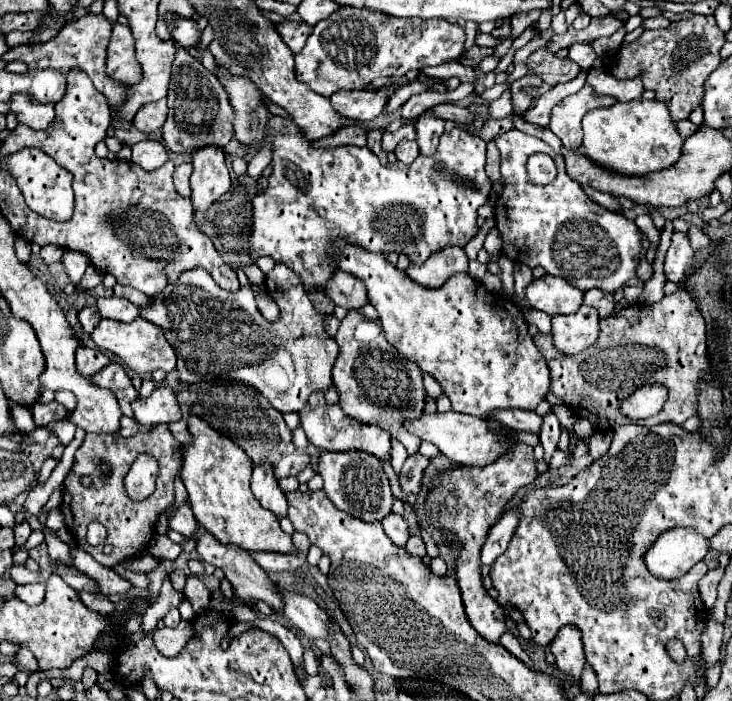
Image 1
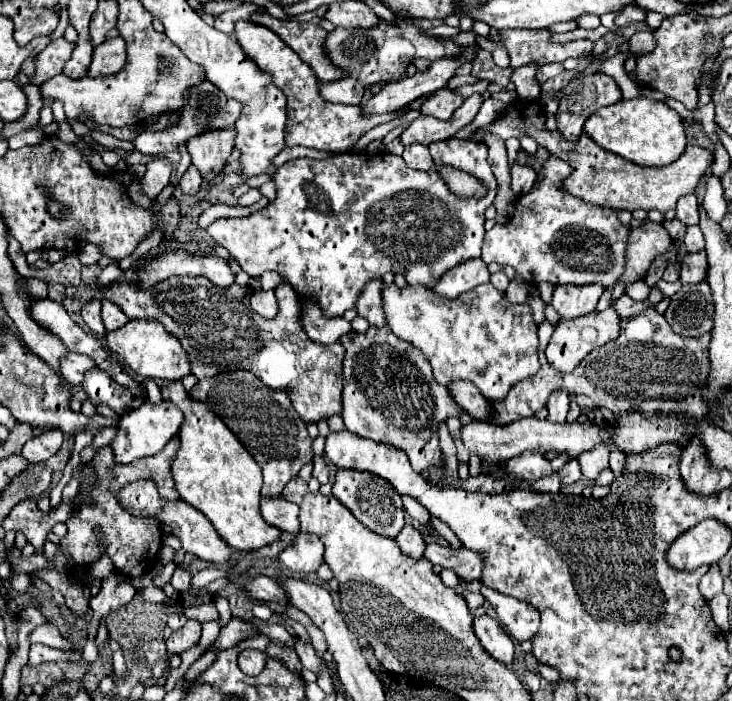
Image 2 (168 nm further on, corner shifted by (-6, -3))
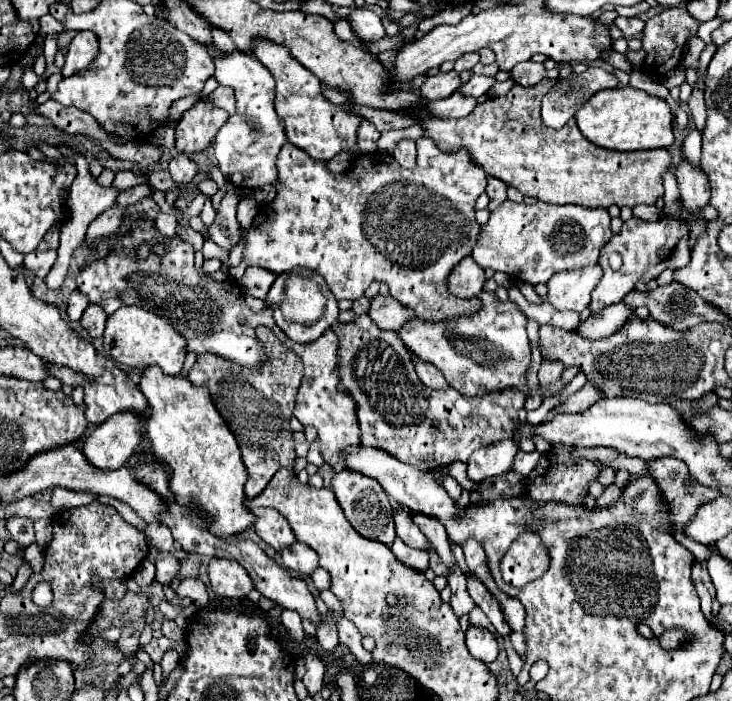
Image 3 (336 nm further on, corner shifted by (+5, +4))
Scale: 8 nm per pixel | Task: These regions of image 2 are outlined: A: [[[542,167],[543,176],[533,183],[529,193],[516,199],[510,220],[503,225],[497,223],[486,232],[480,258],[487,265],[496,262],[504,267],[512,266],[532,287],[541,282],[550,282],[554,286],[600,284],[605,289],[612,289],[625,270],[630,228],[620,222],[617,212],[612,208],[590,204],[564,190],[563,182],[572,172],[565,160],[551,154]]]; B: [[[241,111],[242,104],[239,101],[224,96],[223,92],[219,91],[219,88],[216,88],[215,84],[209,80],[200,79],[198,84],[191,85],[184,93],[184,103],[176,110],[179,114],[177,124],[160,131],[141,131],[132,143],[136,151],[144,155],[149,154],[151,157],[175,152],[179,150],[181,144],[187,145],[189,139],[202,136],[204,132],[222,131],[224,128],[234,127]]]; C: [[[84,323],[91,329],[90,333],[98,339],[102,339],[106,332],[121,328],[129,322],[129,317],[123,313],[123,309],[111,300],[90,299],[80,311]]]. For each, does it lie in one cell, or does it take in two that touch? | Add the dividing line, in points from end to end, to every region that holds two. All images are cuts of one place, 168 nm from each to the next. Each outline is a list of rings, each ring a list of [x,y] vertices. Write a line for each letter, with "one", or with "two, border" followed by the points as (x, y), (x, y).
A: one
B: one
C: two, border (102, 301), (100, 316), (106, 331)

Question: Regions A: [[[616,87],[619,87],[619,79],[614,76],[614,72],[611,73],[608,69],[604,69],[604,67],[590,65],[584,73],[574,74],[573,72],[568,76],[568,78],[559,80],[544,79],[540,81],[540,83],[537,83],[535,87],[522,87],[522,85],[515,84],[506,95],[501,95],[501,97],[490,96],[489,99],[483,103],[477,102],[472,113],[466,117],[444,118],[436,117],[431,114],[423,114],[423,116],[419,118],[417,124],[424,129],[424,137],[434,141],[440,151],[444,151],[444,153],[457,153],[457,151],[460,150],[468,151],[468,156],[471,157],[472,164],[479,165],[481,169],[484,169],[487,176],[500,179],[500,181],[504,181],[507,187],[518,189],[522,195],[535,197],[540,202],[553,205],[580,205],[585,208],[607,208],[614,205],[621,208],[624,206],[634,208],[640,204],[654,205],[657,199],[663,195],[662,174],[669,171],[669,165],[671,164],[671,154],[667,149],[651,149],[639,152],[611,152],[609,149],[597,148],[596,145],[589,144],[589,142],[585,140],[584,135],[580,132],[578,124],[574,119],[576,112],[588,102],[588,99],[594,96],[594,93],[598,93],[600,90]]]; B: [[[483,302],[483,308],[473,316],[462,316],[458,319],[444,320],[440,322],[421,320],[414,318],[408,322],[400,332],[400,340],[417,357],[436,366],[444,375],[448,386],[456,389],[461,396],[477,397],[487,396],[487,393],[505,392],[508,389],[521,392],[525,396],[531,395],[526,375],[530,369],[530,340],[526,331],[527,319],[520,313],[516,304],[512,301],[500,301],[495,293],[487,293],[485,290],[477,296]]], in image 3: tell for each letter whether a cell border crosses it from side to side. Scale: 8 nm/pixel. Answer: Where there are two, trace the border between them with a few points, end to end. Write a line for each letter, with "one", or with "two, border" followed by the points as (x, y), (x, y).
A: two, border (557, 80), (541, 99), (540, 115), (554, 128), (559, 128), (569, 119), (573, 119)
B: one

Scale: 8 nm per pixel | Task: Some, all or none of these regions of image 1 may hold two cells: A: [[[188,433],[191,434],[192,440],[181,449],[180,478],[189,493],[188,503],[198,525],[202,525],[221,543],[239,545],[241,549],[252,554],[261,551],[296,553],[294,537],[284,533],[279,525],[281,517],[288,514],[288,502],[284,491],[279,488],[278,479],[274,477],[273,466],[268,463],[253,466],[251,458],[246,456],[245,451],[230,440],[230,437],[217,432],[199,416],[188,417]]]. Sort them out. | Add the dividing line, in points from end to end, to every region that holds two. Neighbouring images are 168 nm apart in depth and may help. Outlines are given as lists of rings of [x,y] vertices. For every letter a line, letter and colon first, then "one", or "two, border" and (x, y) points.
A: two, border (254, 466), (249, 483), (252, 494), (261, 505), (270, 510), (279, 519)

